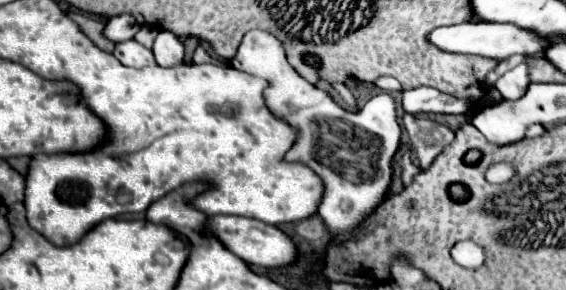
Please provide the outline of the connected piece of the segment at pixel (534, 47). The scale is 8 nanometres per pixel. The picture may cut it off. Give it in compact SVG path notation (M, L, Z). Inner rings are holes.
M468 22L468 24L458 24L458 26L442 26L436 28L430 34L430 42L446 52L462 52L462 54L480 54L480 56L490 56L490 58L498 58L498 60L506 60L512 54L524 54L528 58L544 58L544 52L548 44L542 44L542 40L538 40L538 36L530 30L522 30L514 24L496 24L496 22ZM498 48L502 48L502 52L498 52ZM534 54L534 56L530 56Z

